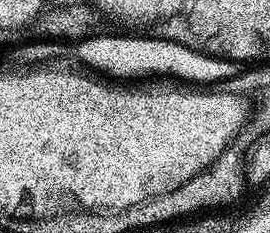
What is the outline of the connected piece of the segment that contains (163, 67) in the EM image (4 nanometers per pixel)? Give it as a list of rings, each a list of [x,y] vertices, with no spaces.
[[[93,34],[89,38],[81,39],[75,46],[77,58],[86,66],[108,74],[125,82],[130,78],[144,76],[170,76],[184,80],[186,84],[201,86],[200,84],[222,83],[245,69],[245,63],[236,62],[221,56],[211,55],[195,47],[188,47],[180,42],[166,38],[150,38],[148,36],[122,36],[120,34]]]

